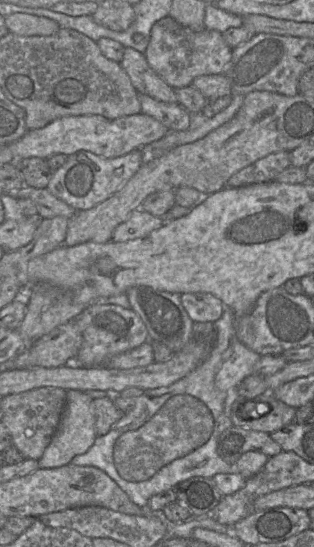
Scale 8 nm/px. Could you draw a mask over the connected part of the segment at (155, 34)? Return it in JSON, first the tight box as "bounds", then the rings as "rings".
{"bounds":[144,16,232,89],"rings":[[[167,16],[152,26],[144,56],[149,66],[168,85],[178,89],[190,86],[198,76],[224,74],[232,58],[232,48],[225,43],[219,31],[204,29],[195,32]]]}

